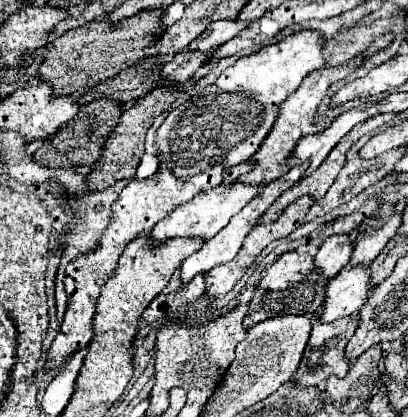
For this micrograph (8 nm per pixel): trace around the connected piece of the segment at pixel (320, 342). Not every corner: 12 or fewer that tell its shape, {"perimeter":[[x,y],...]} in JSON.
{"perimeter":[[359,316],[315,318],[293,380],[319,386],[351,368],[345,346]]}

